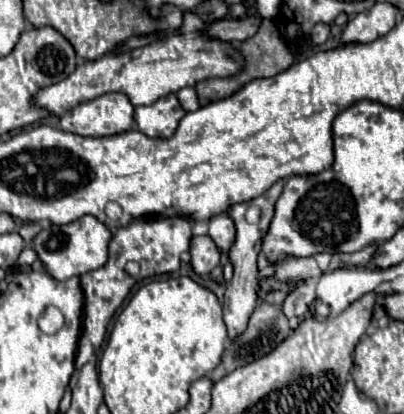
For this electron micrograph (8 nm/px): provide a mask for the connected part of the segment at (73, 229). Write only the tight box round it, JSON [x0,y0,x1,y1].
[33,215,111,281]

